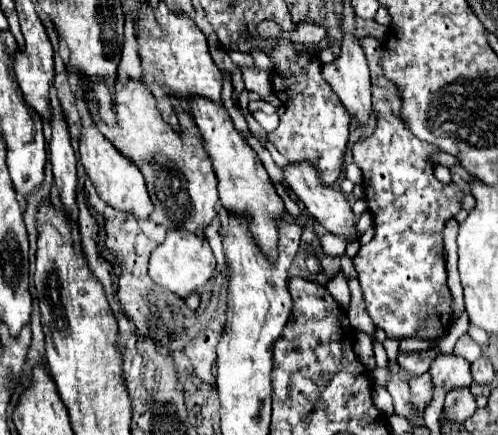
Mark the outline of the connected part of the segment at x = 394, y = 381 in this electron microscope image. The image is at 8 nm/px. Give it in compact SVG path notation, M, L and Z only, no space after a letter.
M390 360L388 362L388 384L386 384L386 390L390 392L390 396L394 398L394 408L396 408L396 414L404 416L404 418L410 418L416 414L416 410L412 408L410 404L410 388L408 388L408 380L412 378L406 370L402 370L398 366L398 362Z

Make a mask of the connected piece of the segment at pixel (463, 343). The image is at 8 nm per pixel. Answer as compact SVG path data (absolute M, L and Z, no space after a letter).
M465 333L455 344L453 353L462 356L468 360L468 362L472 363L481 356L482 350L481 347L468 335L468 333Z

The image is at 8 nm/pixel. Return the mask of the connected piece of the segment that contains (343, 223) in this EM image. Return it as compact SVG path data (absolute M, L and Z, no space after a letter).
M288 164L284 168L284 178L286 178L286 184L294 190L294 194L304 202L306 210L332 234L336 236L342 236L344 240L348 242L356 242L360 240L360 232L356 228L356 222L354 222L354 214L352 214L352 208L348 204L348 200L344 198L344 194L340 190L332 190L330 186L322 184L316 170L310 166L310 164Z

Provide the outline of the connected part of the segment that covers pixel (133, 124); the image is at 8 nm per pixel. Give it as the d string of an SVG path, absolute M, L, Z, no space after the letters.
M88 76L82 78L88 110L92 112L92 118L100 134L104 134L116 146L116 150L120 150L120 154L132 160L142 172L148 194L154 204L154 212L150 220L166 228L186 228L202 236L202 230L206 228L206 224L212 218L216 218L214 208L218 202L218 180L212 170L212 162L208 154L204 154L202 150L200 134L196 130L192 116L180 106L178 98L172 98L172 108L180 124L180 130L174 130L168 122L164 122L160 110L156 108L154 96L144 88L142 80L128 78L124 84L120 80L114 82L112 104L116 114L116 126L108 126L98 116L98 104L92 92L92 86L96 82L98 82L96 78L88 78Z

